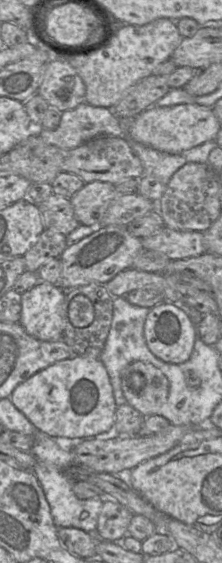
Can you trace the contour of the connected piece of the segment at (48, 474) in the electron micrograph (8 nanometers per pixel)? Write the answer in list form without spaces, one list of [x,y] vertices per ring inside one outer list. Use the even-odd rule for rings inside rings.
[[[36,431],[31,449],[36,459],[32,472],[38,479],[50,507],[53,522],[57,528],[78,528],[94,534],[98,517],[105,498],[78,499],[73,492],[73,481],[64,475],[64,470],[74,464],[73,455],[67,443],[60,442],[45,433]]]

